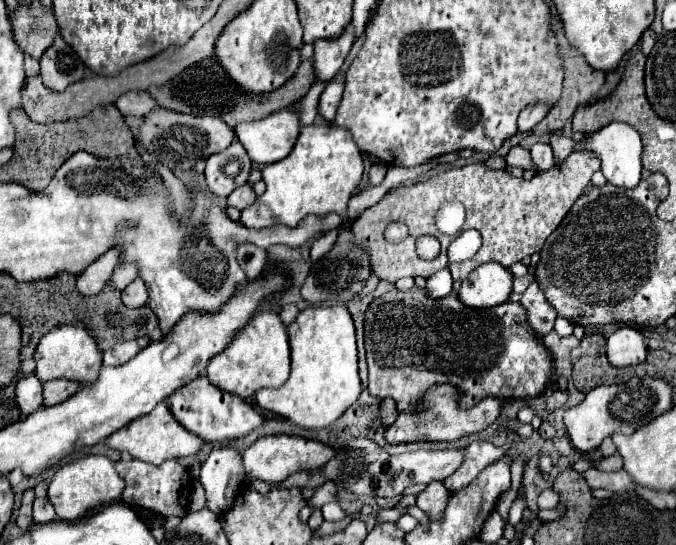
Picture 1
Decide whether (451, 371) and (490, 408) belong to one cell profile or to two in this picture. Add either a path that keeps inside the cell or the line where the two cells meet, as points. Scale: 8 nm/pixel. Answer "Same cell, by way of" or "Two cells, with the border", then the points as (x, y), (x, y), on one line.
Two cells, with the border (462, 409), (467, 410), (473, 408), (476, 404), (478, 404), (480, 400), (485, 400), (489, 397), (499, 398), (500, 400), (504, 401)

